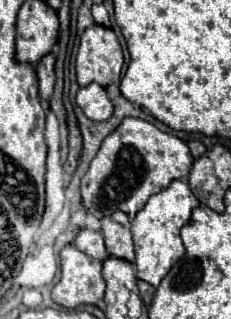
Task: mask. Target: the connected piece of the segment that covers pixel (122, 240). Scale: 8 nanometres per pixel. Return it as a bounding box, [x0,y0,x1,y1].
[101,211,135,263]

